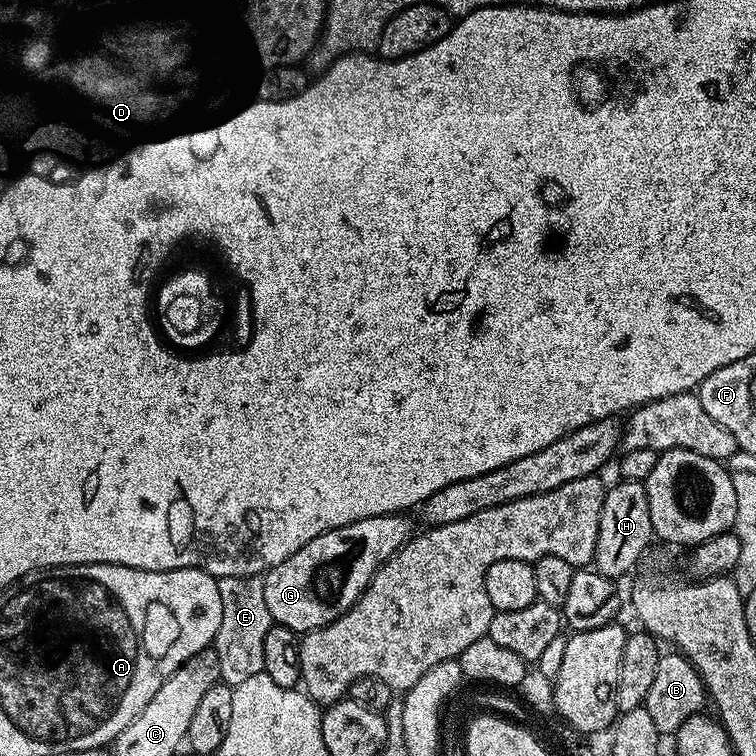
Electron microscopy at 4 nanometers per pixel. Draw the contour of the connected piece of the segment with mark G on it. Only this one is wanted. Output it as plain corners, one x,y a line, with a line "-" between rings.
411,515
371,516
350,526
318,534
298,554
263,573
267,609
273,621
297,634
313,632
334,622
358,602
374,574
414,535

